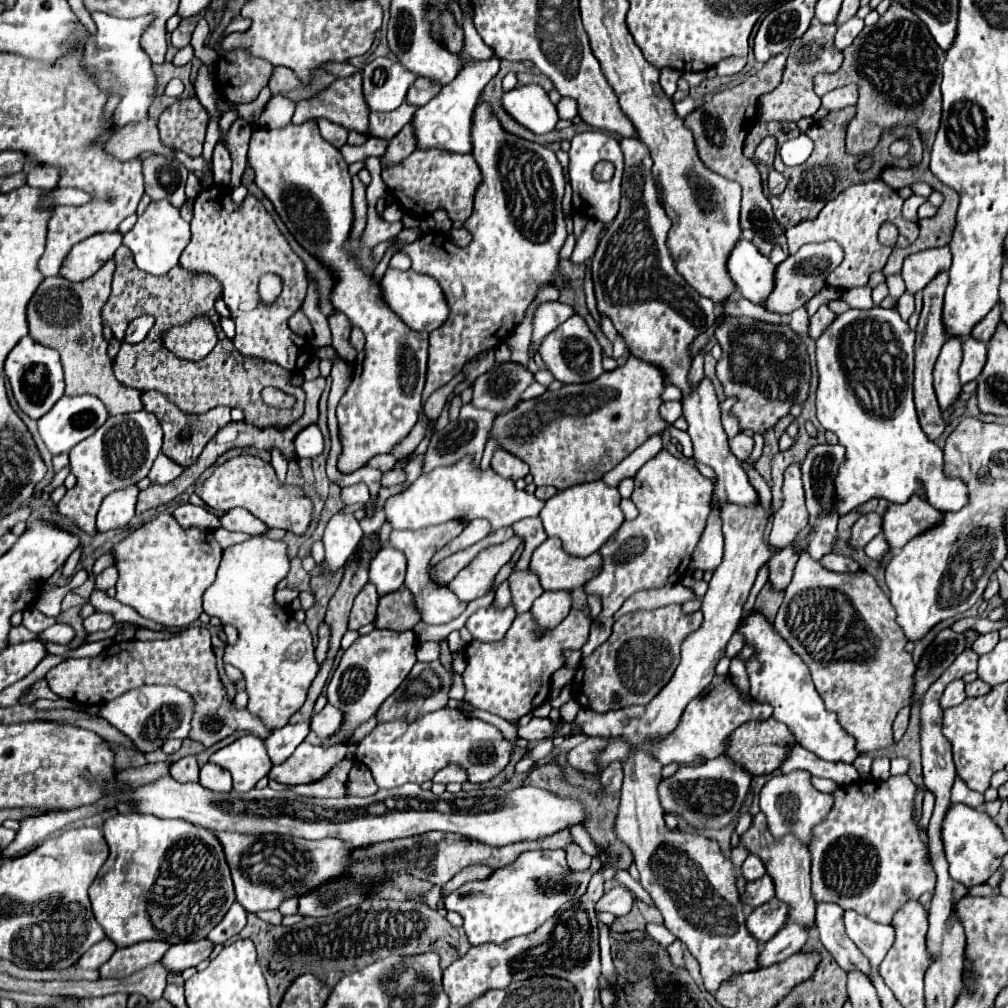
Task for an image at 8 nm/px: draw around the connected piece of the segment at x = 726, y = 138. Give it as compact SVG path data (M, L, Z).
M782 52L774 58L770 58L756 74L748 76L742 84L728 88L724 92L716 92L712 98L704 100L696 110L692 110L684 118L684 126L694 134L696 150L700 160L716 174L734 180L742 186L742 212L740 212L740 228L754 230L754 234L762 238L772 238L778 234L784 234L784 228L780 228L774 220L772 206L762 194L762 182L760 182L760 172L754 166L752 160L744 158L742 146L746 140L746 134L750 126L756 124L756 106L758 106L758 96L774 90L782 78L782 68L786 62L788 52Z

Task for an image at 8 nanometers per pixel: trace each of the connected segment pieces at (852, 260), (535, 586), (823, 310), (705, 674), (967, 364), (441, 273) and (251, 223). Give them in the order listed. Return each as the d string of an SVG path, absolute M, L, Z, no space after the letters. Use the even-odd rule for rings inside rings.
M880 178L874 182L850 186L844 192L840 192L834 200L830 200L814 220L804 220L796 226L786 228L788 252L793 255L800 246L804 246L808 242L834 240L846 250L846 256L844 256L842 264L826 278L826 284L834 286L840 292L846 292L856 286L866 286L868 276L876 270L882 270L892 252L890 246L882 246L878 242L878 230L884 222L892 222L898 228L898 232L900 232L898 248L900 246L906 248L918 238L918 224L902 218L902 202L904 200L896 194L896 190L892 190Z
M528 570L524 572L512 572L508 578L510 592L512 592L512 604L516 608L516 614L524 614L530 610L532 602L544 592L536 574L530 574Z
M820 306L818 312L810 318L810 336L814 340L818 340L822 336L822 332L834 322L834 318L836 318L836 314L832 310L828 310L826 306Z
M728 506L726 510L722 510L722 530L726 536L724 560L718 566L718 570L714 570L710 588L702 598L704 622L696 632L692 632L682 642L682 658L674 676L646 706L636 704L622 710L610 710L608 714L598 714L580 708L576 718L578 722L582 722L584 734L588 734L590 738L598 738L598 736L606 738L608 734L614 734L614 736L624 736L630 742L638 742L646 736L652 738L666 736L670 734L670 730L674 730L674 726L678 726L678 720L686 704L694 700L712 682L714 668L718 660L724 656L724 648L732 638L734 630L738 628L738 622L742 618L742 608L748 600L756 574L760 566L772 556L772 552L762 542L762 532L768 522L768 516L770 512L762 510L762 506L758 506L758 510L738 510L738 506Z
M964 338L964 358L960 364L960 382L966 384L970 380L974 380L986 362L986 342L974 340L974 338Z
M480 100L474 108L472 120L472 156L482 172L482 182L476 188L472 215L465 221L465 228L472 235L472 242L466 248L458 248L448 242L442 232L422 234L418 240L410 244L402 244L398 252L404 252L412 260L412 270L420 274L428 274L438 280L444 290L450 316L448 320L430 332L430 348L428 348L428 372L426 386L422 392L422 404L428 396L448 384L462 366L474 358L476 354L502 344L512 328L522 322L526 306L532 302L536 290L546 282L558 282L558 252L566 242L566 224L562 214L562 196L564 196L564 174L556 154L542 144L528 142L520 136L506 132L492 112L492 104ZM460 282L464 292L454 294L452 284Z
M212 186L198 194L198 198L194 200L194 218L190 222L192 224L192 240L190 240L190 246L186 246L186 250L182 252L180 266L188 272L208 274L222 284L222 300L226 302L226 306L230 310L230 318L236 322L236 336L232 342L240 354L270 360L290 372L298 372L298 370L302 370L302 364L298 362L302 348L308 348L308 358L312 358L312 352L310 352L312 346L290 330L288 318L294 312L298 312L304 302L306 286L308 286L306 266L294 254L294 250L290 248L290 244L286 242L282 232L276 228L272 216L266 212L266 208L254 196L248 194L242 208L236 208L230 200L230 192L232 192L230 186ZM268 272L278 274L284 280L282 294L270 306L266 306L258 300L258 280Z

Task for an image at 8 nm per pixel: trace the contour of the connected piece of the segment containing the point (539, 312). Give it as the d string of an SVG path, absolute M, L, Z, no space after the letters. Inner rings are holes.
M542 302L534 310L534 320L532 320L532 344L534 348L540 346L540 340L548 334L548 330L554 330L560 326L564 320L568 320L574 314L574 308L562 302Z

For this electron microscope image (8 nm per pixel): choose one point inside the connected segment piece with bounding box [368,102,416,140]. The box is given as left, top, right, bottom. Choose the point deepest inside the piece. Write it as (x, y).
(385, 125)

